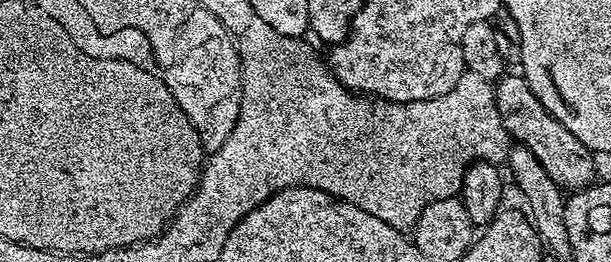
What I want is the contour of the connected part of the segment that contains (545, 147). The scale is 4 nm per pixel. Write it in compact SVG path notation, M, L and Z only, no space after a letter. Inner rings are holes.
M501 74L495 80L496 108L498 117L506 129L509 140L515 141L524 147L546 169L546 173L561 189L579 189L585 186L588 175L588 163L582 156L576 155L577 141L555 117L540 104L540 99L523 74ZM568 187L568 188L567 188Z

